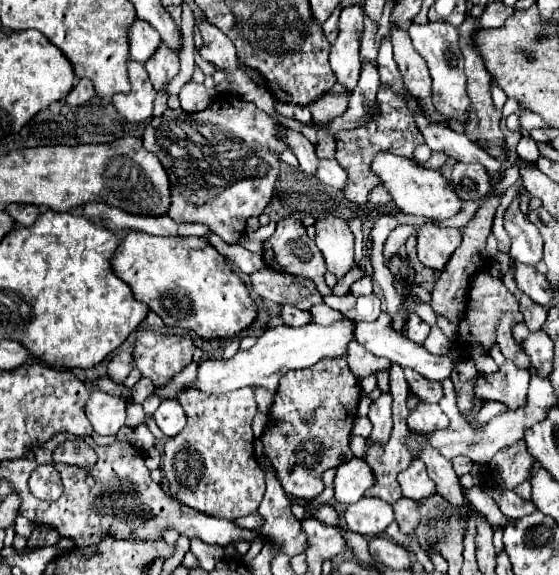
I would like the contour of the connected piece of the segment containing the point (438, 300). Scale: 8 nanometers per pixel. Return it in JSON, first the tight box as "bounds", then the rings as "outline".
{"bounds":[430,198,500,324],"outline":[[[486,198],[482,202],[482,206],[474,214],[474,218],[462,228],[464,240],[458,246],[458,250],[454,250],[454,254],[450,256],[450,262],[446,262],[446,266],[442,268],[442,274],[440,274],[438,282],[434,284],[430,306],[432,306],[432,310],[438,316],[444,316],[452,324],[458,324],[460,318],[464,316],[464,310],[466,310],[466,286],[468,286],[468,278],[470,278],[472,270],[476,266],[482,266],[486,262],[486,258],[488,258],[486,256],[486,236],[490,234],[494,212],[496,212],[498,204],[500,204],[500,198]]]}

